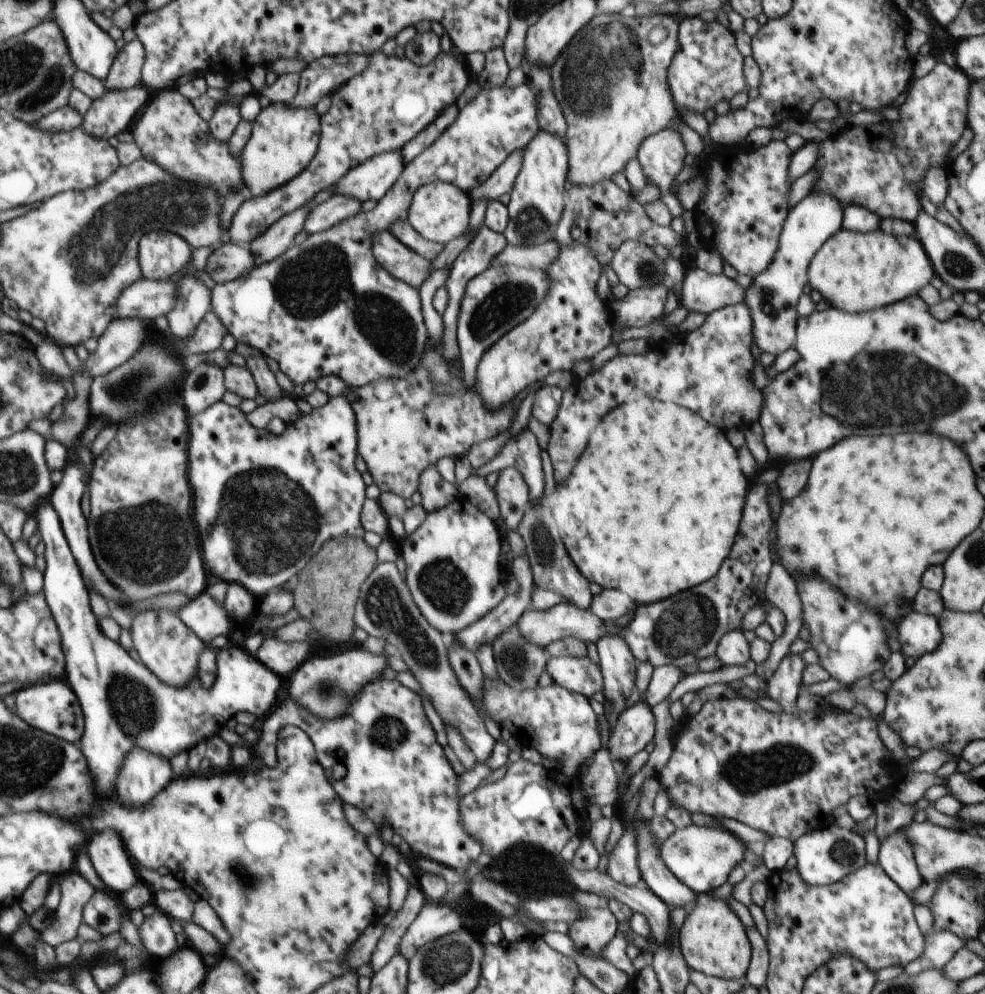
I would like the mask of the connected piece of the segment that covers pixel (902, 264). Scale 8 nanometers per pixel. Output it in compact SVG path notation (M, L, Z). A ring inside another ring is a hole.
M843 226L831 239L823 244L822 250L811 260L808 283L811 288L818 290L822 298L830 300L836 308L846 310L846 312L862 312L862 310L872 310L880 308L886 304L892 304L896 300L902 300L914 292L918 292L922 286L930 284L932 281L932 266L930 266L929 256L924 252L916 237L909 236L888 236L882 230L876 232L852 232Z

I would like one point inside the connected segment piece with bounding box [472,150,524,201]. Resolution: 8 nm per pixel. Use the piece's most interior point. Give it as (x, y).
(501, 182)

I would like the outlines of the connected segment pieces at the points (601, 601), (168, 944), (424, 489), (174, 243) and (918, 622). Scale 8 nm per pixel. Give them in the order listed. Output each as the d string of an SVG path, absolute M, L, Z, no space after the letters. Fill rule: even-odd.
M602 590L594 596L589 609L603 621L613 621L628 612L635 612L638 604L618 590Z
M155 912L152 918L148 918L141 926L141 936L144 946L148 948L152 956L170 958L174 952L178 952L178 934L172 926L172 920L168 913Z
M434 464L420 476L418 491L422 495L421 505L427 513L444 508L460 495L455 483L444 480Z
M151 232L141 240L140 262L145 277L168 280L191 266L194 248L175 232Z
M912 611L897 624L900 654L914 659L934 652L943 640L942 625L932 615Z

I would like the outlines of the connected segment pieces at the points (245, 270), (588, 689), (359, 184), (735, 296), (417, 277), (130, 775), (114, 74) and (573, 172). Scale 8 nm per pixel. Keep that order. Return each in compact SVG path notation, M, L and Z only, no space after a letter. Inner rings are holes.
M226 242L209 257L206 270L211 278L220 284L234 282L249 275L256 266L256 257L250 246Z
M550 656L546 663L546 671L557 685L574 692L580 692L580 694L588 696L589 699L596 692L602 692L604 690L605 681L603 680L602 669L594 664L590 657Z
M401 152L376 154L351 170L335 186L335 194L356 198L361 203L366 200L378 202L394 186L404 170L406 159Z
M702 269L684 274L680 305L689 312L709 315L725 306L744 303L745 289L734 279L722 274L710 274Z
M390 231L376 232L376 236L372 236L372 254L380 267L398 280L411 284L412 288L420 288L434 272L428 258L406 248Z
M136 748L124 762L118 782L120 800L124 800L128 808L148 806L172 780L172 760L146 752L144 748Z
M139 37L125 45L106 80L107 89L118 92L144 85L144 66L147 60L146 44Z
M631 10L625 12L616 13L602 13L596 15L586 27L583 28L575 38L571 40L571 44L566 48L560 58L556 60L554 64L549 68L551 72L552 84L554 85L555 97L559 101L560 108L566 118L568 124L568 132L566 132L566 146L570 150L570 172L568 185L570 186L571 180L574 180L576 184L584 187L595 187L596 184L602 183L603 180L610 180L614 174L618 172L624 172L624 167L627 166L628 162L632 158L637 158L639 147L656 132L663 131L664 128L668 128L672 124L672 116L676 114L676 105L674 101L674 94L670 94L670 86L668 86L668 66L672 64L674 54L678 52L680 44L678 42L678 29L679 21L670 15L652 15L640 17L636 16ZM662 26L668 32L665 40L659 44L652 45L649 42L649 32L657 27Z

